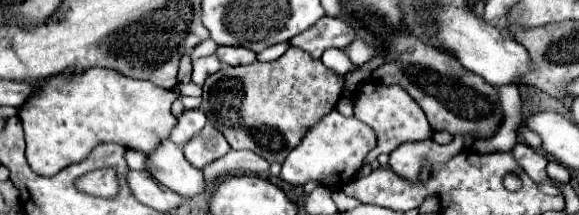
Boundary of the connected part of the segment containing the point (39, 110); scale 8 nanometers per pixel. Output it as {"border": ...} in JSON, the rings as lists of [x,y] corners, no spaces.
{"border":[[[96,66],[80,74],[66,72],[50,76],[34,84],[34,90],[36,94],[18,108],[18,118],[24,126],[28,164],[40,176],[54,176],[72,162],[80,162],[100,142],[116,142],[148,154],[160,140],[168,138],[176,124],[170,112],[176,100],[174,92],[108,68]]]}

